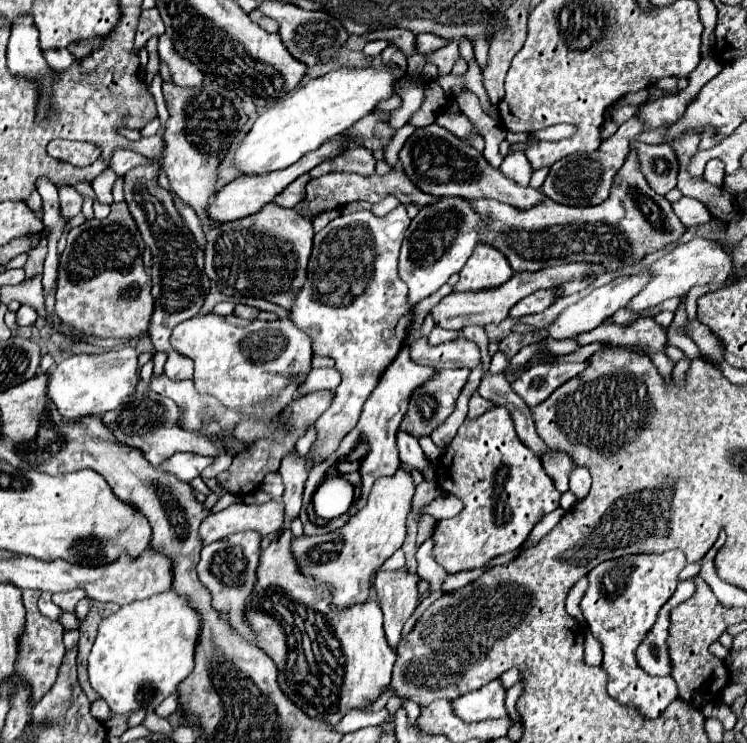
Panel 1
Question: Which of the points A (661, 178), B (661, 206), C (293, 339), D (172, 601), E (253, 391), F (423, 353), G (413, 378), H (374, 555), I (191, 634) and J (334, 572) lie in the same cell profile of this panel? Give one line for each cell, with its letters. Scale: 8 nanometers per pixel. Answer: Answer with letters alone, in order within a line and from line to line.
A
B
C E
D I
F
G
H J

